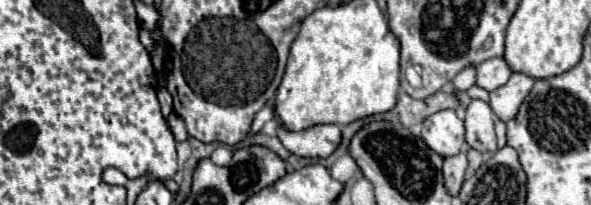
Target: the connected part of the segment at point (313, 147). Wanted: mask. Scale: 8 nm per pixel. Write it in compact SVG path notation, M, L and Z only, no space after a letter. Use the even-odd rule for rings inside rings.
M277 125L277 137L281 143L301 157L329 157L341 143L339 125L313 125L303 131L287 131Z

